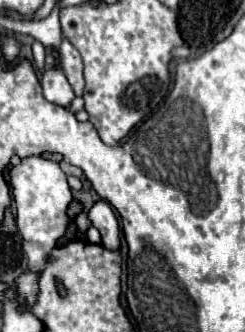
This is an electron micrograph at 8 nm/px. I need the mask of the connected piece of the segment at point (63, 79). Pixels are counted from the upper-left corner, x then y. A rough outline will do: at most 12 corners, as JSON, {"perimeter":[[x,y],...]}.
{"perimeter":[[45,48],[43,96],[69,106],[73,88],[61,68],[59,52]]}

